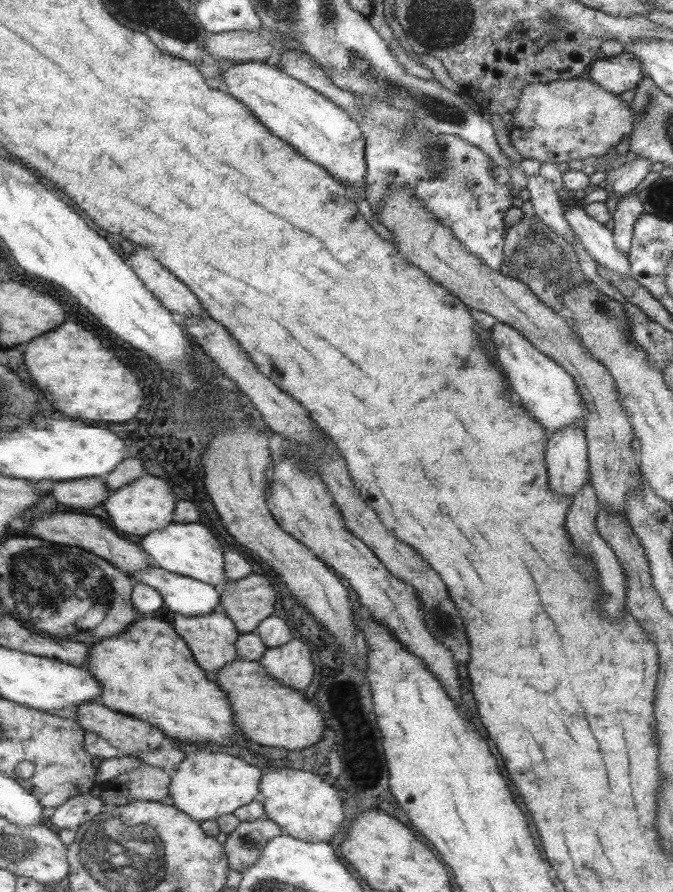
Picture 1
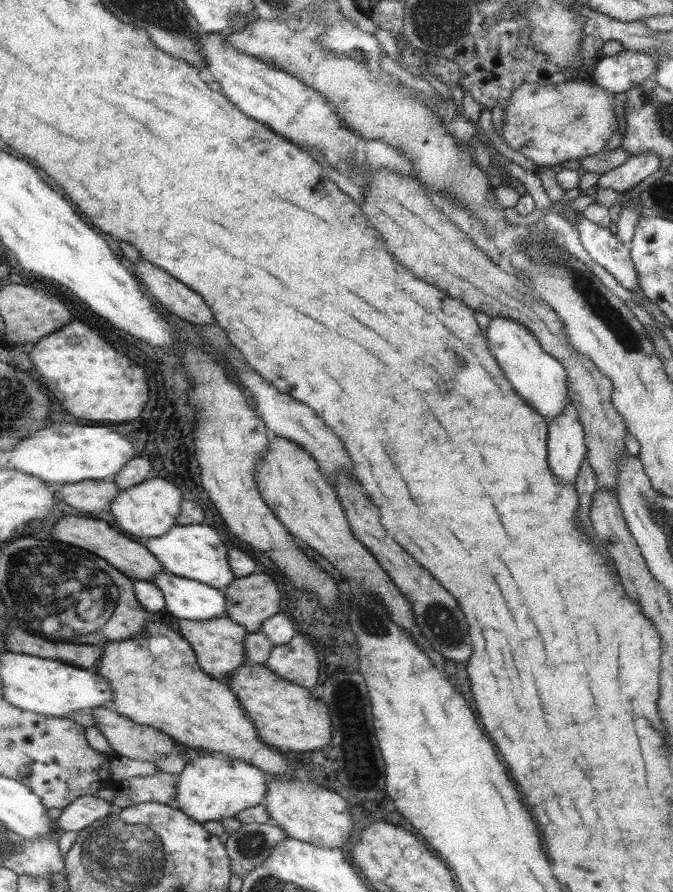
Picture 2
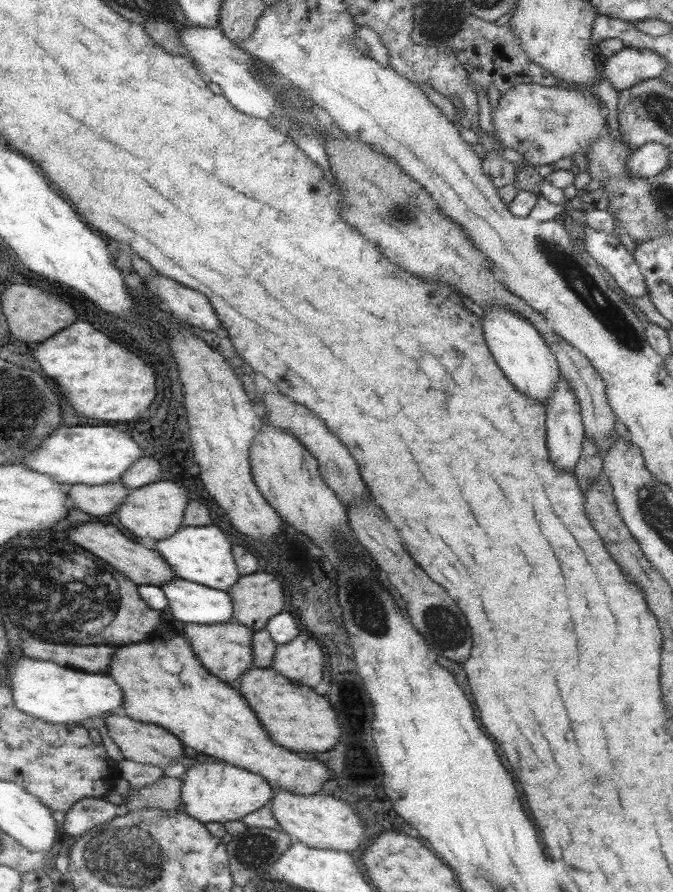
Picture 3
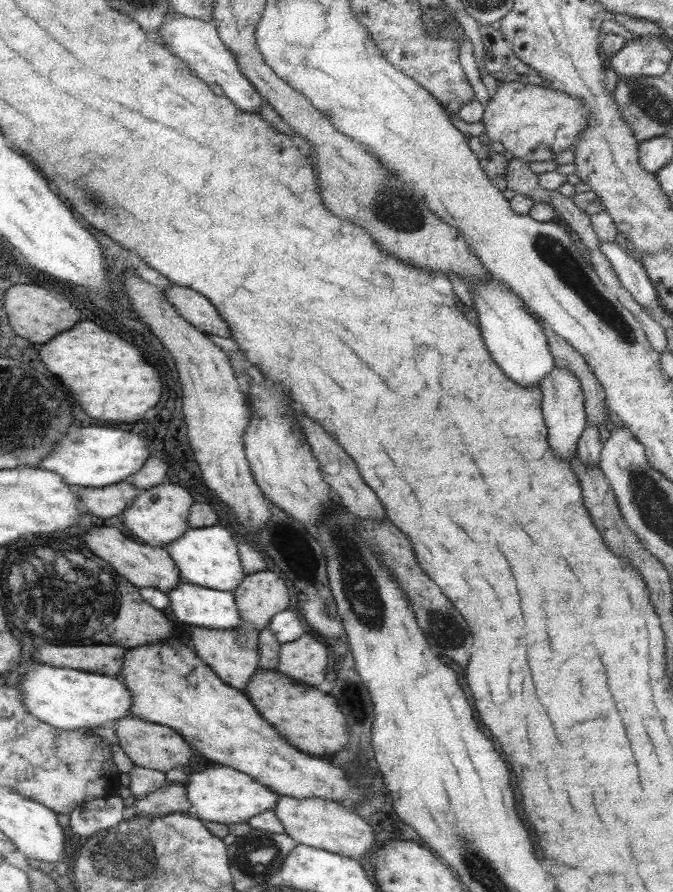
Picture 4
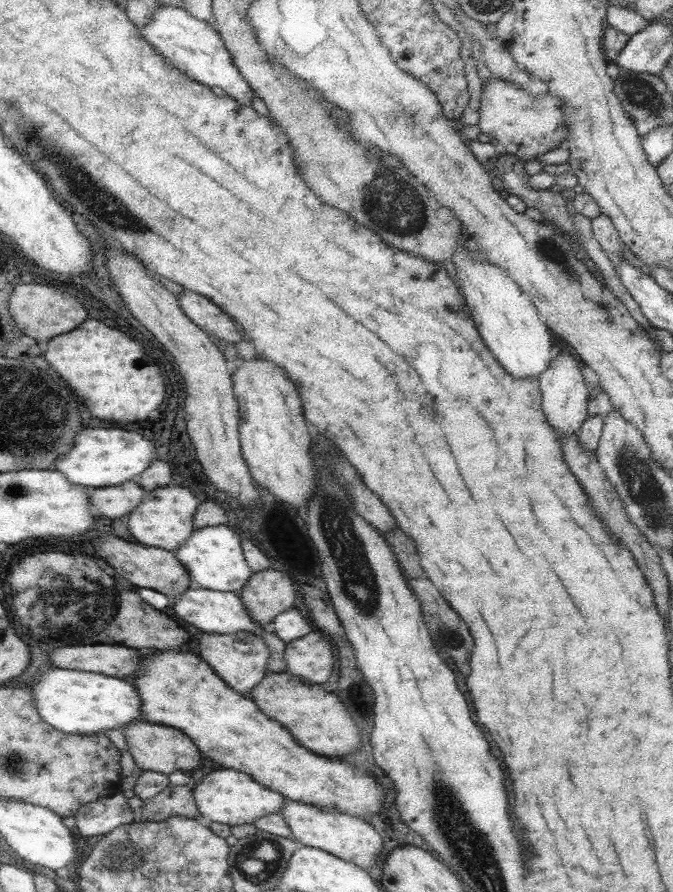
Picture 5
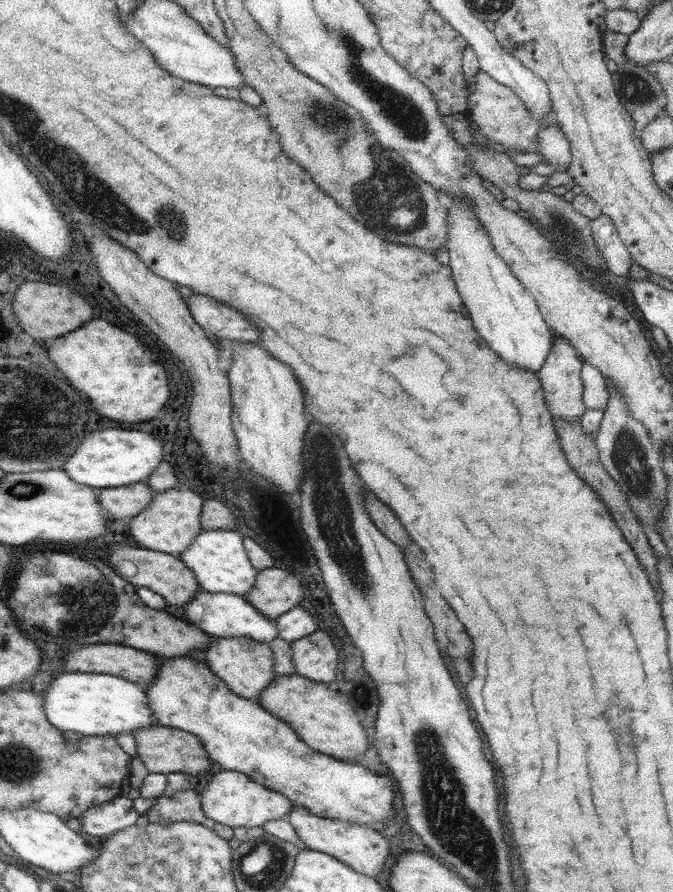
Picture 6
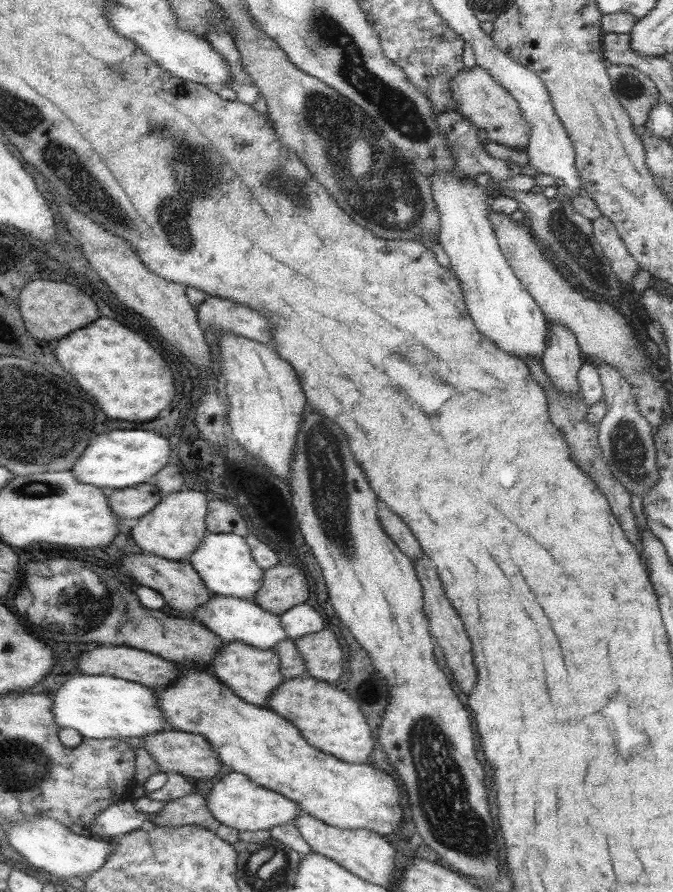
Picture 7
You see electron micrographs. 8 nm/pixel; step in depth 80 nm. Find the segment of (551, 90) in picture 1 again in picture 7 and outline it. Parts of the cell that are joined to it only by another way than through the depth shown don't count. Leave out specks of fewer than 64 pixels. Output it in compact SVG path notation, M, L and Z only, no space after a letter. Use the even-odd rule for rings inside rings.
M482 66L465 67L453 80L452 96L458 104L458 111L476 124L485 138L514 150L527 146L531 127L520 112L516 99L499 82L493 81Z

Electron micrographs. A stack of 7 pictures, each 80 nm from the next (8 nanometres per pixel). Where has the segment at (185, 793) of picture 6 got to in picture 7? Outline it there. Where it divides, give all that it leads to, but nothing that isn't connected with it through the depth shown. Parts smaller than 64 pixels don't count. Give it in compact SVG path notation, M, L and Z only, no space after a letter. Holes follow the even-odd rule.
M194 792L169 802L161 812L151 815L150 820L157 827L196 825L213 830L218 824L217 817L207 806L207 799Z

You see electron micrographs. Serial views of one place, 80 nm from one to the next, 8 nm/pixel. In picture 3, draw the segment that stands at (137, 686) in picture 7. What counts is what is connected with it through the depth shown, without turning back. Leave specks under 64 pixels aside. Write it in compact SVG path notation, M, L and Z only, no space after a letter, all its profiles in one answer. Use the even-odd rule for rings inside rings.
M23 658L9 670L17 708L51 724L77 724L87 718L105 718L110 712L123 712L123 689L112 676L65 668L49 660Z

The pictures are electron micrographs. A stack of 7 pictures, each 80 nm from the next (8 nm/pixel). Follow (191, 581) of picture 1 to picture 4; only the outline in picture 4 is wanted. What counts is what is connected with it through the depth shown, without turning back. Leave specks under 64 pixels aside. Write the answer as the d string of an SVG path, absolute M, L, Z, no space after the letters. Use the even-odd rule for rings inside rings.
M183 582L177 588L169 590L168 595L172 612L181 623L215 630L232 630L246 625L245 620L242 619L234 591L223 592Z

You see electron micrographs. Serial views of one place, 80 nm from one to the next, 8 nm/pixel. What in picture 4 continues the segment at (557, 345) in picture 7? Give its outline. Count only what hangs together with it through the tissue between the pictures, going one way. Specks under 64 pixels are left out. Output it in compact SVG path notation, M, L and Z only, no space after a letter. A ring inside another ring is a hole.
M554 366L543 379L538 387L543 394L543 402L540 407L543 409L545 425L549 430L549 440L553 440L553 448L569 460L576 452L576 442L584 431L585 420L585 396L582 392L580 380L569 369L562 369Z

